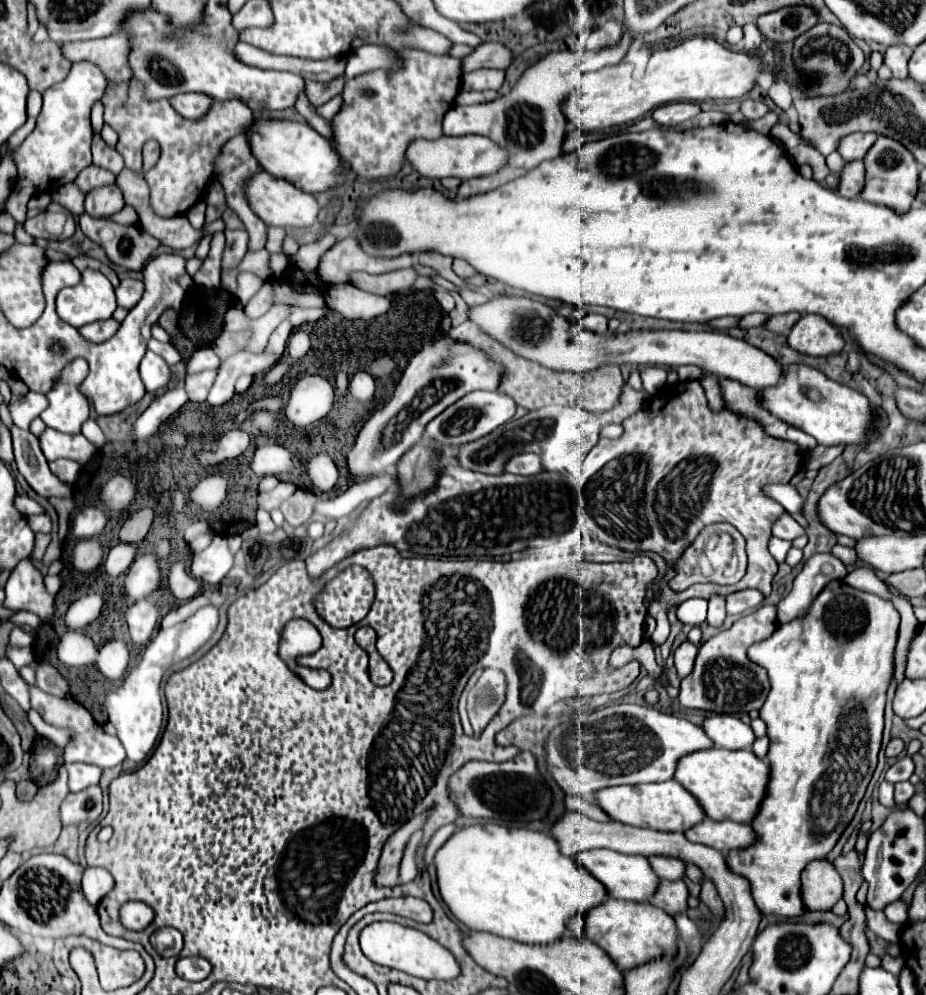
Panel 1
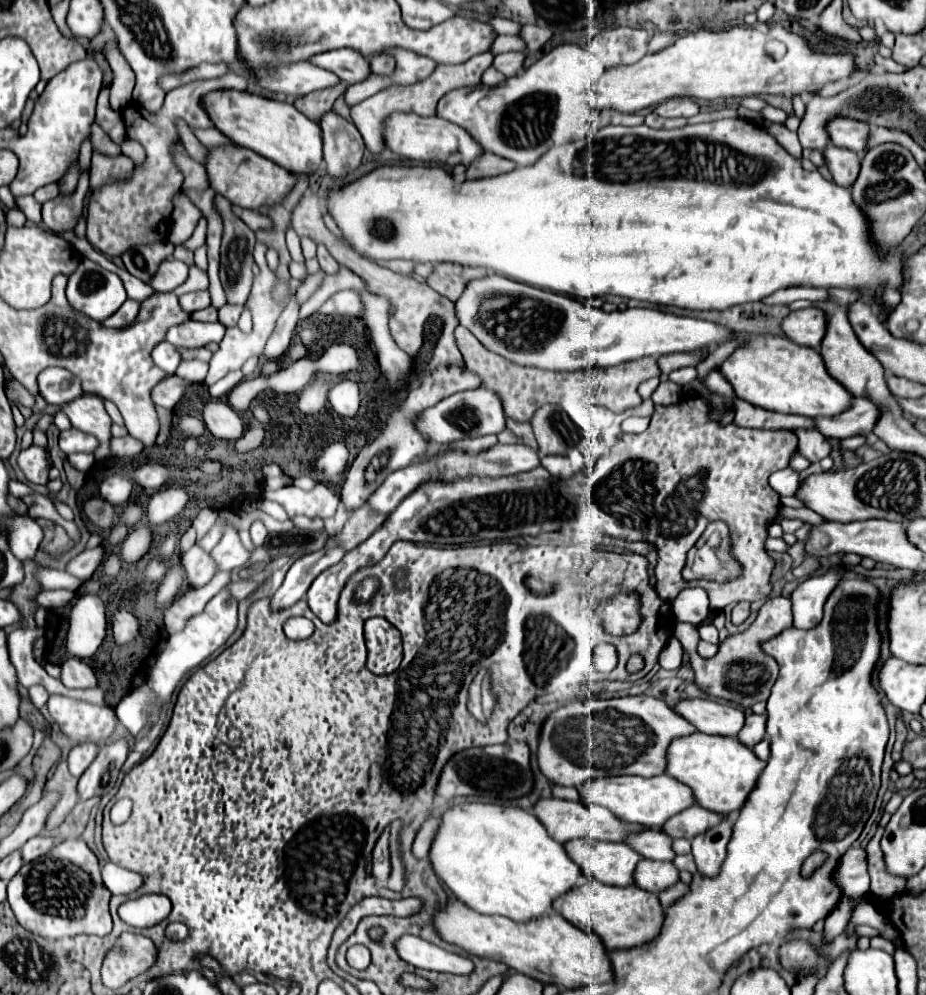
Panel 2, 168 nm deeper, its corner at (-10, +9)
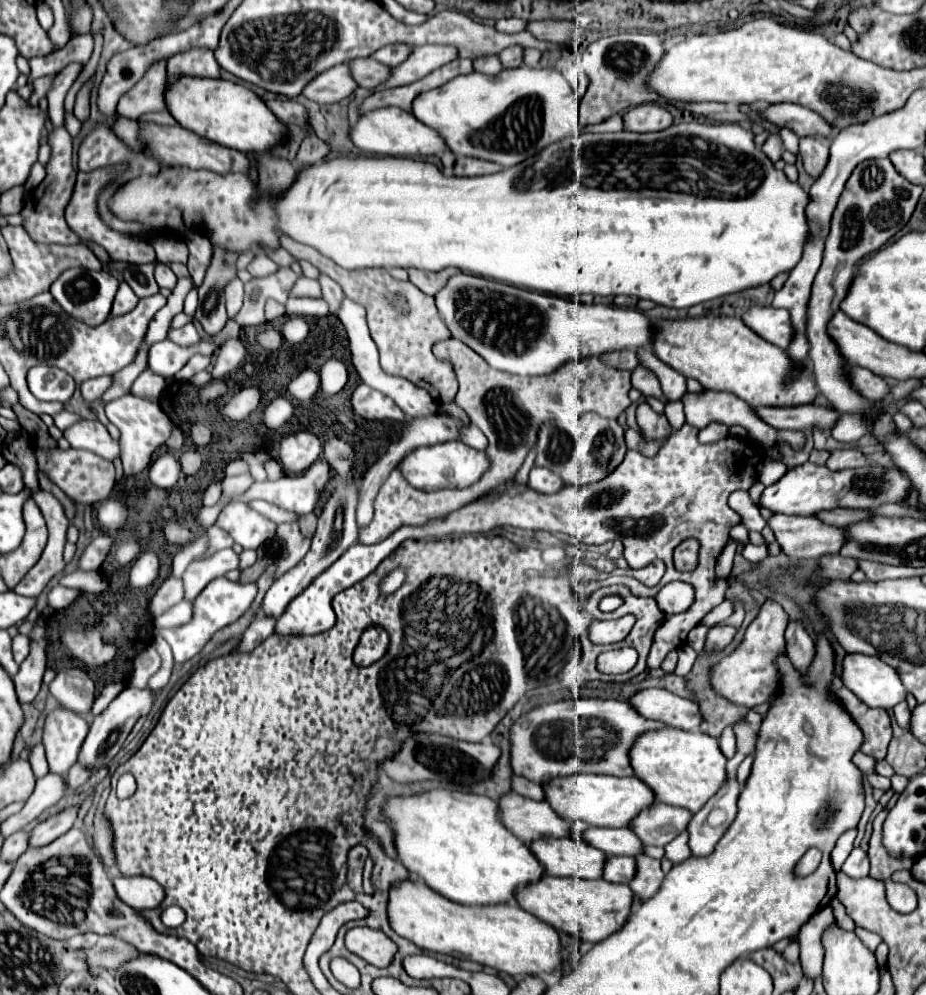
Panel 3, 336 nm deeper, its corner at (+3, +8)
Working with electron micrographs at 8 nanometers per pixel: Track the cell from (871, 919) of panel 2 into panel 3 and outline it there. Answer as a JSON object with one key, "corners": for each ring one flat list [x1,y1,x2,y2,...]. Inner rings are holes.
{"corners":[[827,905,817,911,799,931,799,945,801,945,801,967,807,979,815,979,821,975,823,967,823,947,821,935,829,923,833,923,833,909]]}

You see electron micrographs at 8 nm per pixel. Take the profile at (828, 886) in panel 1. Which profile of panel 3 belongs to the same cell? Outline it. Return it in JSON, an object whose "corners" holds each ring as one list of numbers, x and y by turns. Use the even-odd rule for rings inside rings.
{"corners":[[861,847,853,849,851,855,847,857,847,861,843,863,841,871,845,871,849,877,857,877,857,879,869,875,869,857,867,857,867,853]]}

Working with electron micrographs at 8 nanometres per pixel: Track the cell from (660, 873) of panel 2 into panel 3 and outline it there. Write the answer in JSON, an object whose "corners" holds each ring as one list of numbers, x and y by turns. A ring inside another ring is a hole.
{"corners":[[607,857,603,865,603,879,609,883,629,883,635,875,633,857]]}

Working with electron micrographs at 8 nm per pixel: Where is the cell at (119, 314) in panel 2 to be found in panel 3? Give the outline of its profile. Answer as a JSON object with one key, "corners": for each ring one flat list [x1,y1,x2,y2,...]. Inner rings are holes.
{"corners":[[123,281,119,285,119,291,117,291,117,297,115,297,115,303,113,303,113,311,111,315,123,315,123,313,129,313,131,309,135,309,139,297,133,293,133,289]]}

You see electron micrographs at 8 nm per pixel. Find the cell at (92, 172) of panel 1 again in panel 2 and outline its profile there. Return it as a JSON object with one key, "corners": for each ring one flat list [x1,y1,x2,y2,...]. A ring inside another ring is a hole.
{"corners":[[94,124,94,128,92,128,92,148,94,148,96,152,104,154,104,156,120,156,120,154,122,154,122,152,120,152,120,146,114,146,114,142,110,142,110,140,106,138,106,134,102,132,102,128,96,126,96,124]]}

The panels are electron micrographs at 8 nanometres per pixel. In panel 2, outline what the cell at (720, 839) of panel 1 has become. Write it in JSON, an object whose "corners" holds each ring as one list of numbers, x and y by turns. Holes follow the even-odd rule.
{"corners":[[696,804,692,808,686,808,678,816,670,818,670,822,666,822,662,826,662,830,666,834,672,834,672,838,694,838,694,836,718,826,726,816,728,814,712,812,712,810,706,810]]}

